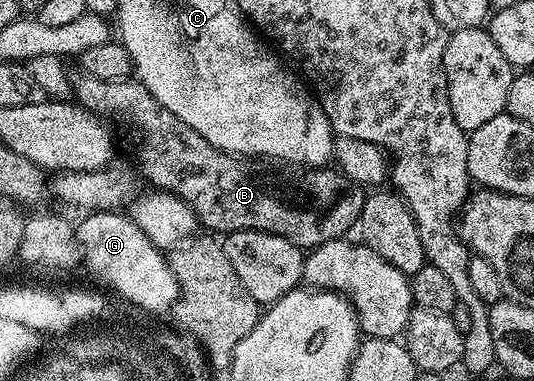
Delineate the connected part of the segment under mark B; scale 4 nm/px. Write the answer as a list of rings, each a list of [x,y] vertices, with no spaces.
[[[76,70],[71,73],[70,79],[72,81],[71,95],[74,97],[75,103],[79,104],[81,108],[85,108],[88,112],[94,112],[99,116],[105,118],[113,118],[117,116],[120,120],[125,120],[128,124],[136,124],[136,128],[140,131],[140,172],[149,180],[149,185],[155,189],[163,190],[178,197],[179,200],[185,200],[192,212],[195,214],[197,221],[201,225],[204,224],[212,232],[220,232],[219,234],[227,234],[230,232],[237,232],[238,230],[258,230],[266,234],[278,234],[282,238],[286,238],[290,242],[294,242],[299,248],[311,250],[316,248],[319,244],[325,244],[337,238],[344,238],[349,235],[348,231],[353,231],[354,225],[360,219],[360,211],[364,205],[365,193],[361,191],[357,185],[352,181],[347,180],[345,176],[341,176],[339,171],[333,170],[331,167],[325,166],[322,168],[304,168],[297,170],[292,166],[272,166],[272,169],[267,172],[263,168],[261,161],[256,158],[245,158],[242,156],[232,156],[228,152],[218,150],[214,146],[210,146],[210,142],[206,142],[206,138],[202,138],[202,134],[198,134],[198,130],[194,130],[190,126],[186,126],[186,122],[182,122],[174,114],[170,114],[170,110],[163,108],[161,104],[155,100],[150,94],[150,90],[146,90],[146,86],[141,84],[135,78],[126,80],[103,80],[102,78],[94,78],[89,72],[83,70]]]

